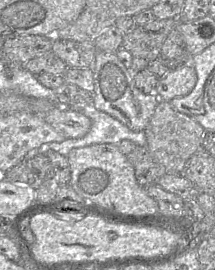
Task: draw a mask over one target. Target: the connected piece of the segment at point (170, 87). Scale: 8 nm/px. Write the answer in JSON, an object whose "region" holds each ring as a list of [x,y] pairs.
{"region":[[[184,64],[158,79],[155,94],[160,101],[170,102],[176,97],[188,95],[196,82],[195,68],[191,64]]]}

